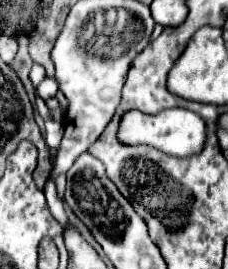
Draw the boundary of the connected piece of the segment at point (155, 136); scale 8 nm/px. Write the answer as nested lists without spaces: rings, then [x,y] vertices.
[[[165,109],[157,115],[145,115],[141,111],[129,111],[121,119],[119,139],[123,143],[131,143],[131,145],[145,143],[145,145],[159,149],[161,153],[185,159],[185,157],[193,157],[193,155],[201,153],[205,139],[207,139],[207,125],[199,115],[195,115],[187,109]]]

